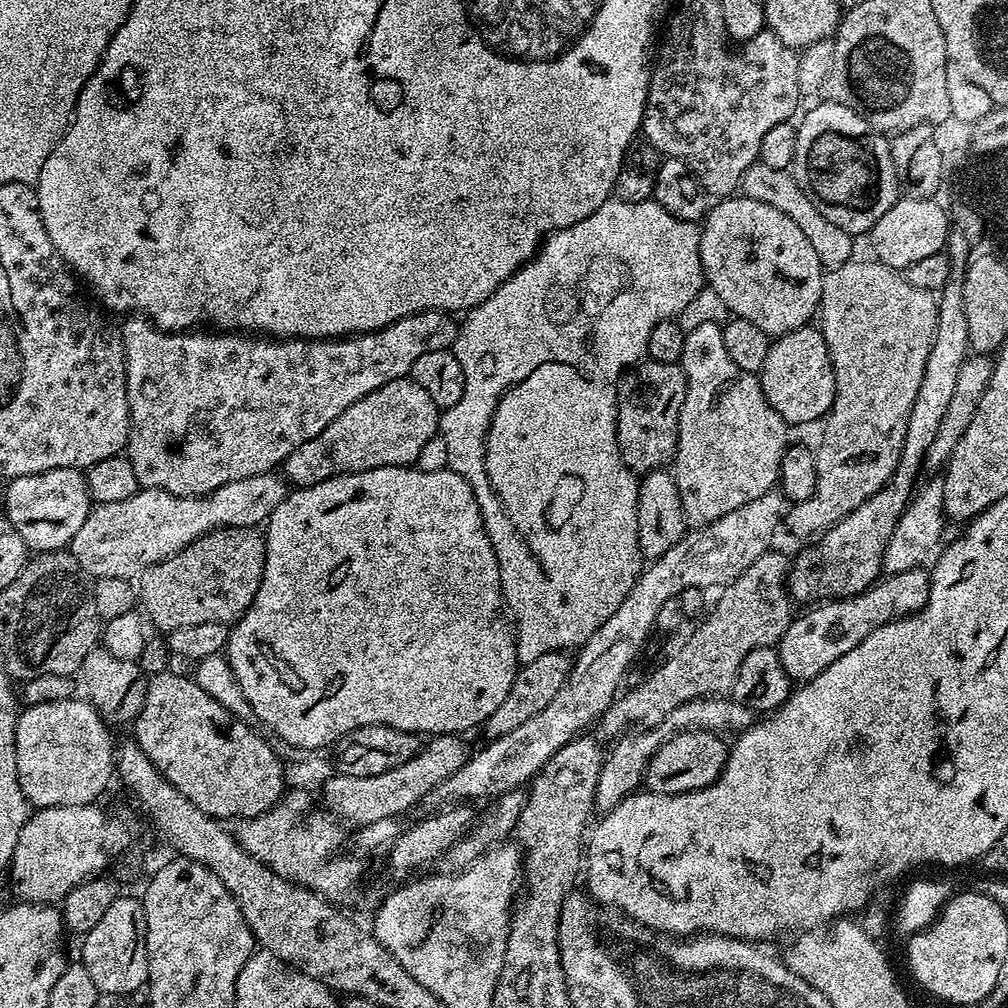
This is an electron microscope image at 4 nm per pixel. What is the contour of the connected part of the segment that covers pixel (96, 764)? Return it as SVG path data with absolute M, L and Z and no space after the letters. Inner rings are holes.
M73 698L64 701L47 701L42 705L30 705L25 707L16 718L16 777L22 786L22 794L28 799L33 809L53 808L54 806L86 806L97 803L104 792L104 787L114 780L114 769L116 767L116 749L114 740L112 744L112 732L107 728L106 720L95 708L84 698Z

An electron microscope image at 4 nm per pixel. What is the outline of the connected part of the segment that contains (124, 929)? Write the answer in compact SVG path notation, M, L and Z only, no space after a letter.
M127 894L110 902L106 914L102 914L90 931L83 933L84 945L79 959L86 966L94 986L105 996L128 996L145 987L148 982L148 951L146 950L146 914L144 905Z

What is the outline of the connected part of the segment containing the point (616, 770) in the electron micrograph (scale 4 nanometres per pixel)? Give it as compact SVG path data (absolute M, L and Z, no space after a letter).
M705 698L694 702L686 702L678 710L674 710L674 714L666 717L661 724L656 725L655 728L629 730L623 733L613 743L617 744L612 749L610 747L607 749L604 758L604 769L598 778L598 786L596 787L595 807L601 813L606 813L614 806L618 806L618 802L622 802L637 791L641 787L650 758L654 758L656 751L677 732L684 732L687 728L701 728L707 732L717 734L729 734L728 732L739 734L745 728L751 728L753 723L753 712L742 707L736 700L731 698Z

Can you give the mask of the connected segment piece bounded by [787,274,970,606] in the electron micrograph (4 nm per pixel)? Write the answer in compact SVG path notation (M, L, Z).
M953 274L938 293L936 329L930 346L930 358L926 358L926 370L922 370L922 386L918 386L918 398L914 398L914 406L910 406L902 454L892 477L884 483L882 490L878 490L878 494L862 502L862 506L846 514L846 518L839 520L835 526L820 533L813 543L817 544L809 552L791 561L787 585L788 595L793 601L801 600L804 606L812 606L841 596L857 596L881 579L884 551L890 536L894 534L894 526L898 526L898 518L902 518L914 495L918 484L916 475L922 469L924 455L930 450L930 442L938 438L942 417L946 414L946 406L950 406L954 385L958 383L958 374L970 355L966 310L962 302L963 285L963 279Z

